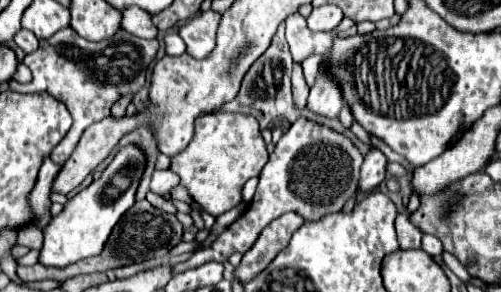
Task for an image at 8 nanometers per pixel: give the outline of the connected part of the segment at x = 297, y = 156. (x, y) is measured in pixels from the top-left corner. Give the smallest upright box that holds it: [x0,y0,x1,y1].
[174,118,364,274]

